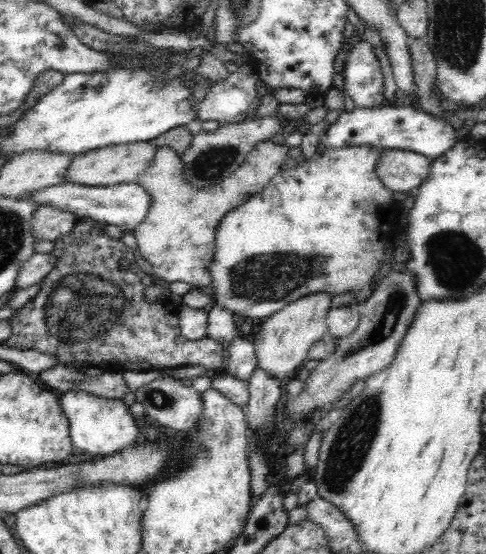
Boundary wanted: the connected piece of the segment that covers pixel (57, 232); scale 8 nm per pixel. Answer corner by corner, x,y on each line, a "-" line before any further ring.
41,205
33,214
32,229
36,235
36,241
49,240
60,241
71,234
78,223
78,217
61,209

